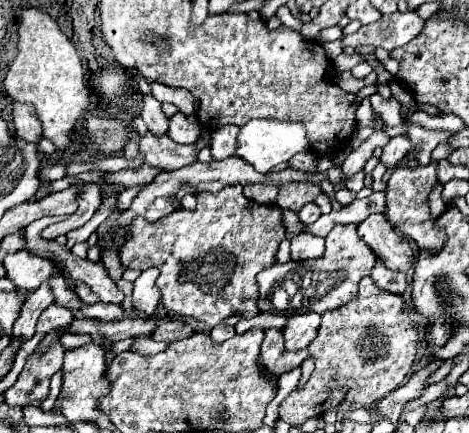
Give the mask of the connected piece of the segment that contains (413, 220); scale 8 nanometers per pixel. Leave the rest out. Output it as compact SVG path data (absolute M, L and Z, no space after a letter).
M431 161L427 167L419 165L417 169L401 167L387 181L387 211L385 211L385 215L387 215L389 223L397 231L411 237L419 249L437 249L437 245L441 245L441 241L445 241L445 233L435 229L433 219L429 215L429 207L425 205L425 195L429 195L429 189L437 183L435 167L437 167L437 161Z

